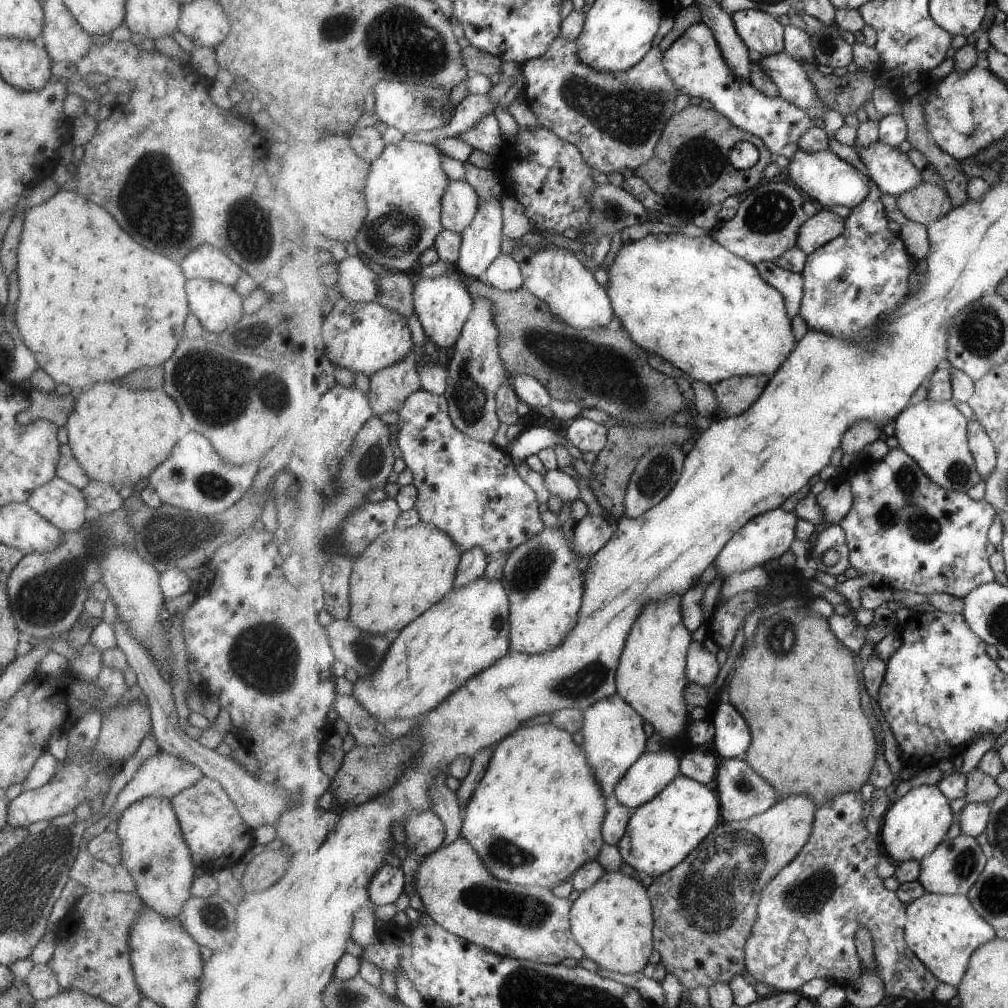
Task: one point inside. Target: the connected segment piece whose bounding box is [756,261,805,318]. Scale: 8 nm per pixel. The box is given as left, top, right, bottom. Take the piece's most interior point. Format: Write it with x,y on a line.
791,284

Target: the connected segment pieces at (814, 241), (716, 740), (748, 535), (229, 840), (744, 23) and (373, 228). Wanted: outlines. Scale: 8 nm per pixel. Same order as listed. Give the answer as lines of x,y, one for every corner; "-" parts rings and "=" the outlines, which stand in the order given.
820,209
800,230
797,246
804,253
811,254
833,239
840,237
846,227
846,218
833,214
831,210
=
731,702
717,704
712,712
715,726
712,749
721,759
744,757
751,746
751,730
743,715
=
778,508
749,521
731,540
725,545
719,557
716,558
714,565
718,572
723,576
731,576
733,572
749,570
753,566
767,564
770,560
779,559
795,542
796,526
800,521
800,516
793,511
785,511
=
202,776
191,786
168,799
179,828
189,849
192,863
209,871
233,866
254,844
252,831
247,828
223,787
214,780
=
741,9
732,14
737,32
750,48
763,56
786,50
786,25
777,17
757,9
=
403,138
387,145
381,156
370,165
365,187
368,215
355,244
360,256
370,264
374,262
378,270
409,270
415,260
436,244
438,234
445,229
442,202
450,180
443,170
441,154
436,143

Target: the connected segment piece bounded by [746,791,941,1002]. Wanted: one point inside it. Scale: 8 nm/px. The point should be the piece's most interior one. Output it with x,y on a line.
809,914

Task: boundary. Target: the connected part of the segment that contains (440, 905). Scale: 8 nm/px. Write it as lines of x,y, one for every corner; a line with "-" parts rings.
459,837
449,846
443,846
419,861
415,889
429,916
451,934
462,936
481,948
493,951
502,957
523,959
546,965
559,965
567,958
581,960
586,952
577,942
572,931
572,903
569,899
555,896
550,888
539,885
516,885
502,881
489,872
474,846

